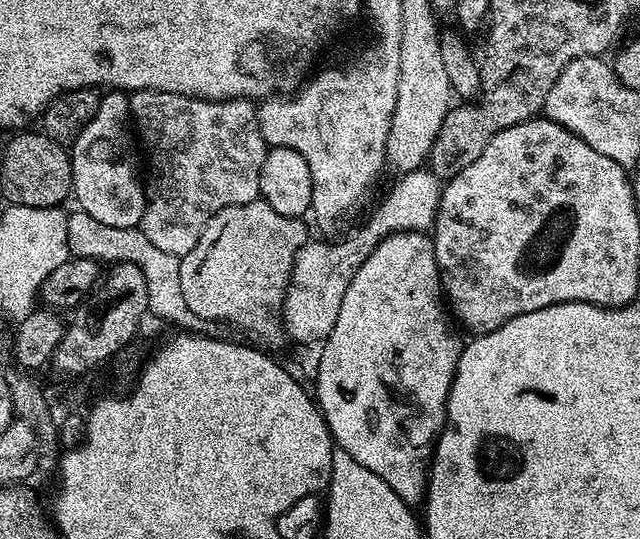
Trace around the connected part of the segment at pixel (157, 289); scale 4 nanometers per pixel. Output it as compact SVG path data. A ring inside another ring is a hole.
M76 209L69 214L67 226L69 251L74 257L93 258L105 264L115 264L119 261L134 263L143 272L144 284L147 285L148 313L177 324L177 328L190 332L215 336L220 333L218 322L207 321L196 316L180 291L179 264L180 257L155 247L139 226L117 228L106 225L83 209Z

